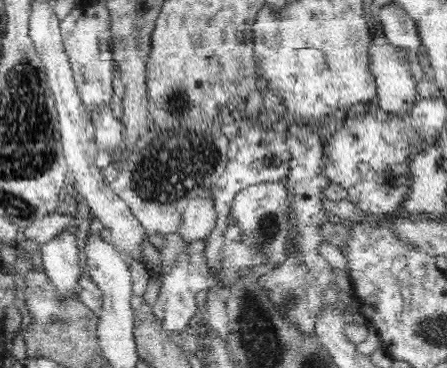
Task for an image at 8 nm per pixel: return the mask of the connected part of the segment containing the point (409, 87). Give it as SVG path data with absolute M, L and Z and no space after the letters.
M378 17L369 19L369 24L371 25L371 42L369 42L367 48L369 49L369 69L373 73L375 89L377 89L374 103L379 109L387 113L389 117L404 117L408 115L409 111L412 111L417 99L420 97L417 92L417 82L413 80L409 65L404 63L404 50L399 46L389 44L381 29L382 26L380 26Z

